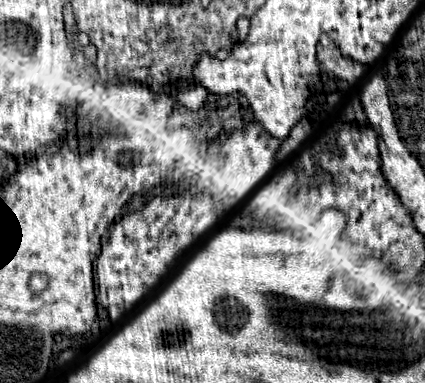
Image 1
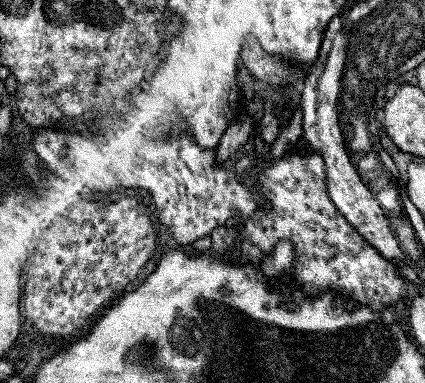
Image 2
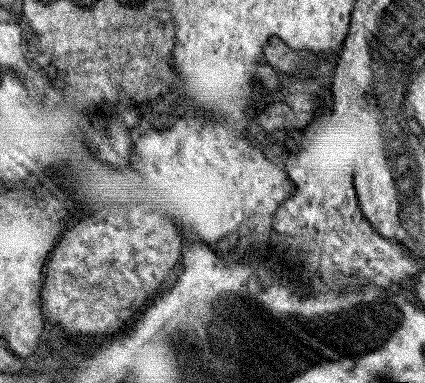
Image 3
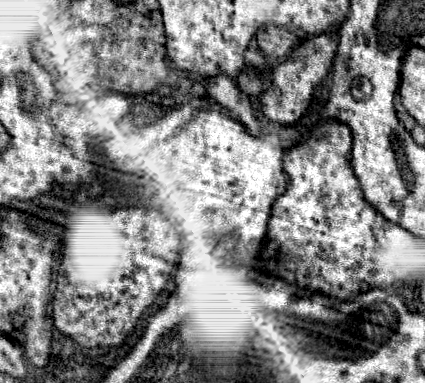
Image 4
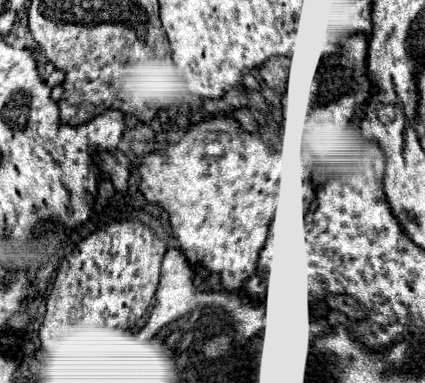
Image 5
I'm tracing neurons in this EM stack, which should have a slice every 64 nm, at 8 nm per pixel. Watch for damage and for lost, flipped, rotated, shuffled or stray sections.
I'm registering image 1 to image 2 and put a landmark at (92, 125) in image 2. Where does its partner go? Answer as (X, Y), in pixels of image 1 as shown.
(171, 91)

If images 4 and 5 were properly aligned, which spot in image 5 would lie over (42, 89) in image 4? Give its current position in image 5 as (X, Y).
(28, 100)

